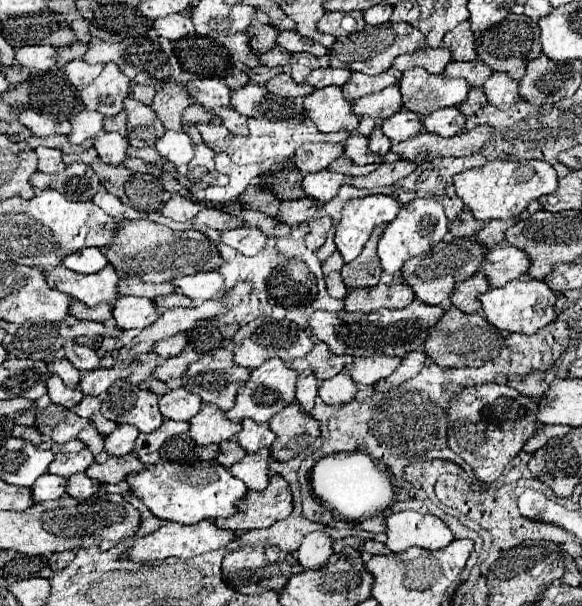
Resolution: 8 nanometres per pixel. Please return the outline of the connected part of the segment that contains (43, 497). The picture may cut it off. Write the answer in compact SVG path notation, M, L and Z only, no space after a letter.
M46 473L42 475L32 487L32 499L34 501L52 501L52 499L60 499L66 495L66 479Z

